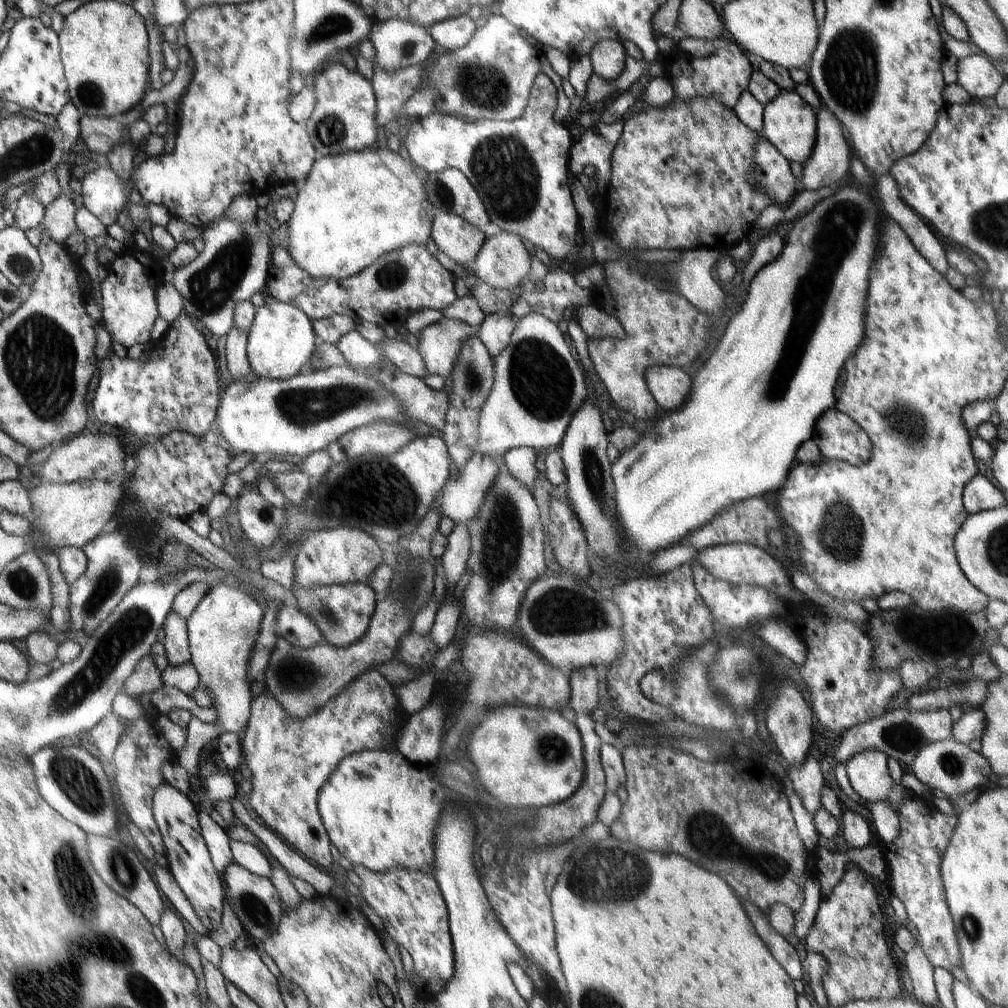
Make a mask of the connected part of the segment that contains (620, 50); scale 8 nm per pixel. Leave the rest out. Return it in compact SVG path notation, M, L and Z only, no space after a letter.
M602 39L589 52L593 72L608 80L624 70L626 55L622 41L616 39Z

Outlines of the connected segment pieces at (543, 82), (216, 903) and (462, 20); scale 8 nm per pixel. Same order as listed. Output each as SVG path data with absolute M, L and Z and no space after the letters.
M538 73L527 107L519 119L511 121L476 119L474 122L466 122L460 116L434 112L411 122L403 144L412 162L423 169L425 174L439 173L446 169L456 169L465 174L480 195L480 200L494 224L497 224L502 231L519 236L532 249L539 246L557 261L570 256L574 248L577 248L576 232L581 225L566 176L575 135L566 128L567 124L555 121L553 107L556 98L555 84L544 73Z
M163 782L153 794L152 812L159 828L166 854L169 860L168 870L176 884L183 890L188 902L200 922L208 932L221 926L222 910L224 908L224 891L220 874L214 868L210 853L206 848L201 828L197 819L196 808L189 801L188 795Z
M466 14L443 20L429 26L426 30L434 39L435 44L448 51L455 51L470 42L476 29L474 21Z

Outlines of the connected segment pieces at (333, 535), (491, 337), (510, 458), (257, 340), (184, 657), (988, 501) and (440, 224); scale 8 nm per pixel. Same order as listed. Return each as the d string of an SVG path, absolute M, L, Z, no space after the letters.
M333 528L312 531L299 544L294 560L293 588L315 587L352 583L367 583L369 576L382 562L382 550L366 532L355 528Z
M510 312L485 315L476 335L484 343L489 355L495 359L510 342L516 319Z
M530 447L510 449L503 454L506 468L516 480L528 488L533 488L538 472L536 470L536 451Z
M276 299L256 307L247 335L247 359L251 372L259 379L288 380L300 374L306 370L315 349L312 321L298 307Z
M171 610L167 614L162 630L165 632L163 644L168 664L180 666L190 661L191 652L187 637L187 620Z
M976 475L964 487L963 505L969 515L997 509L1006 504L1004 494L984 476Z
M444 211L433 217L431 236L437 248L448 258L466 267L476 258L486 240L485 234L479 228L456 214Z

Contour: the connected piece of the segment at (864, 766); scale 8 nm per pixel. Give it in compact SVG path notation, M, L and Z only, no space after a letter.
M868 749L849 758L846 772L854 792L865 802L888 802L897 812L899 802L905 797L905 788L890 777L887 754Z

